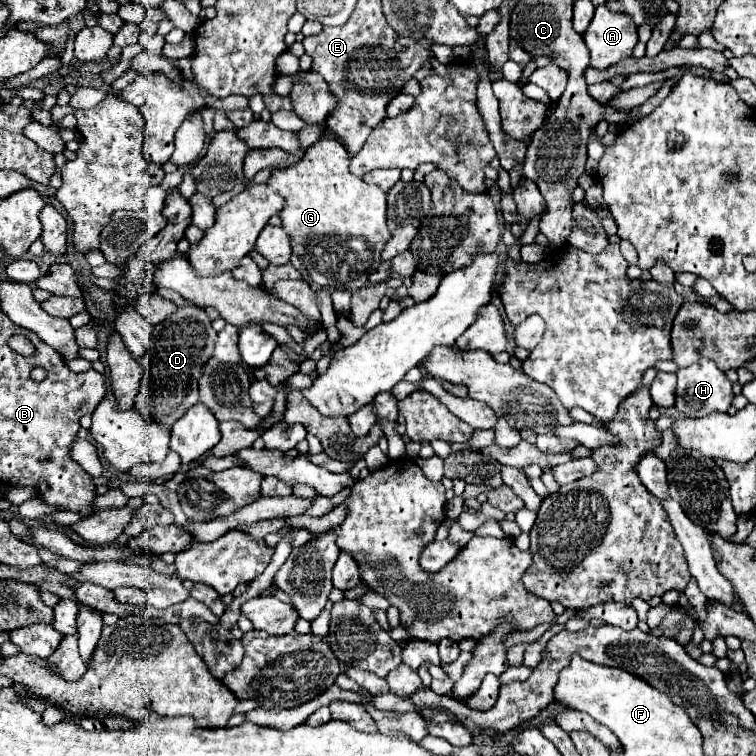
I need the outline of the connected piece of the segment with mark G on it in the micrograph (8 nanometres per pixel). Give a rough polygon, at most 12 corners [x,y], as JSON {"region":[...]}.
{"region":[[320,139],[266,185],[312,283],[364,287],[386,193]]}

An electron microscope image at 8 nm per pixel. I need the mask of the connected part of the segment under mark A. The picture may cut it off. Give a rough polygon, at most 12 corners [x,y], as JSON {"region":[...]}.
{"region":[[596,7],[582,39],[600,71],[630,57],[638,43],[632,17]]}

